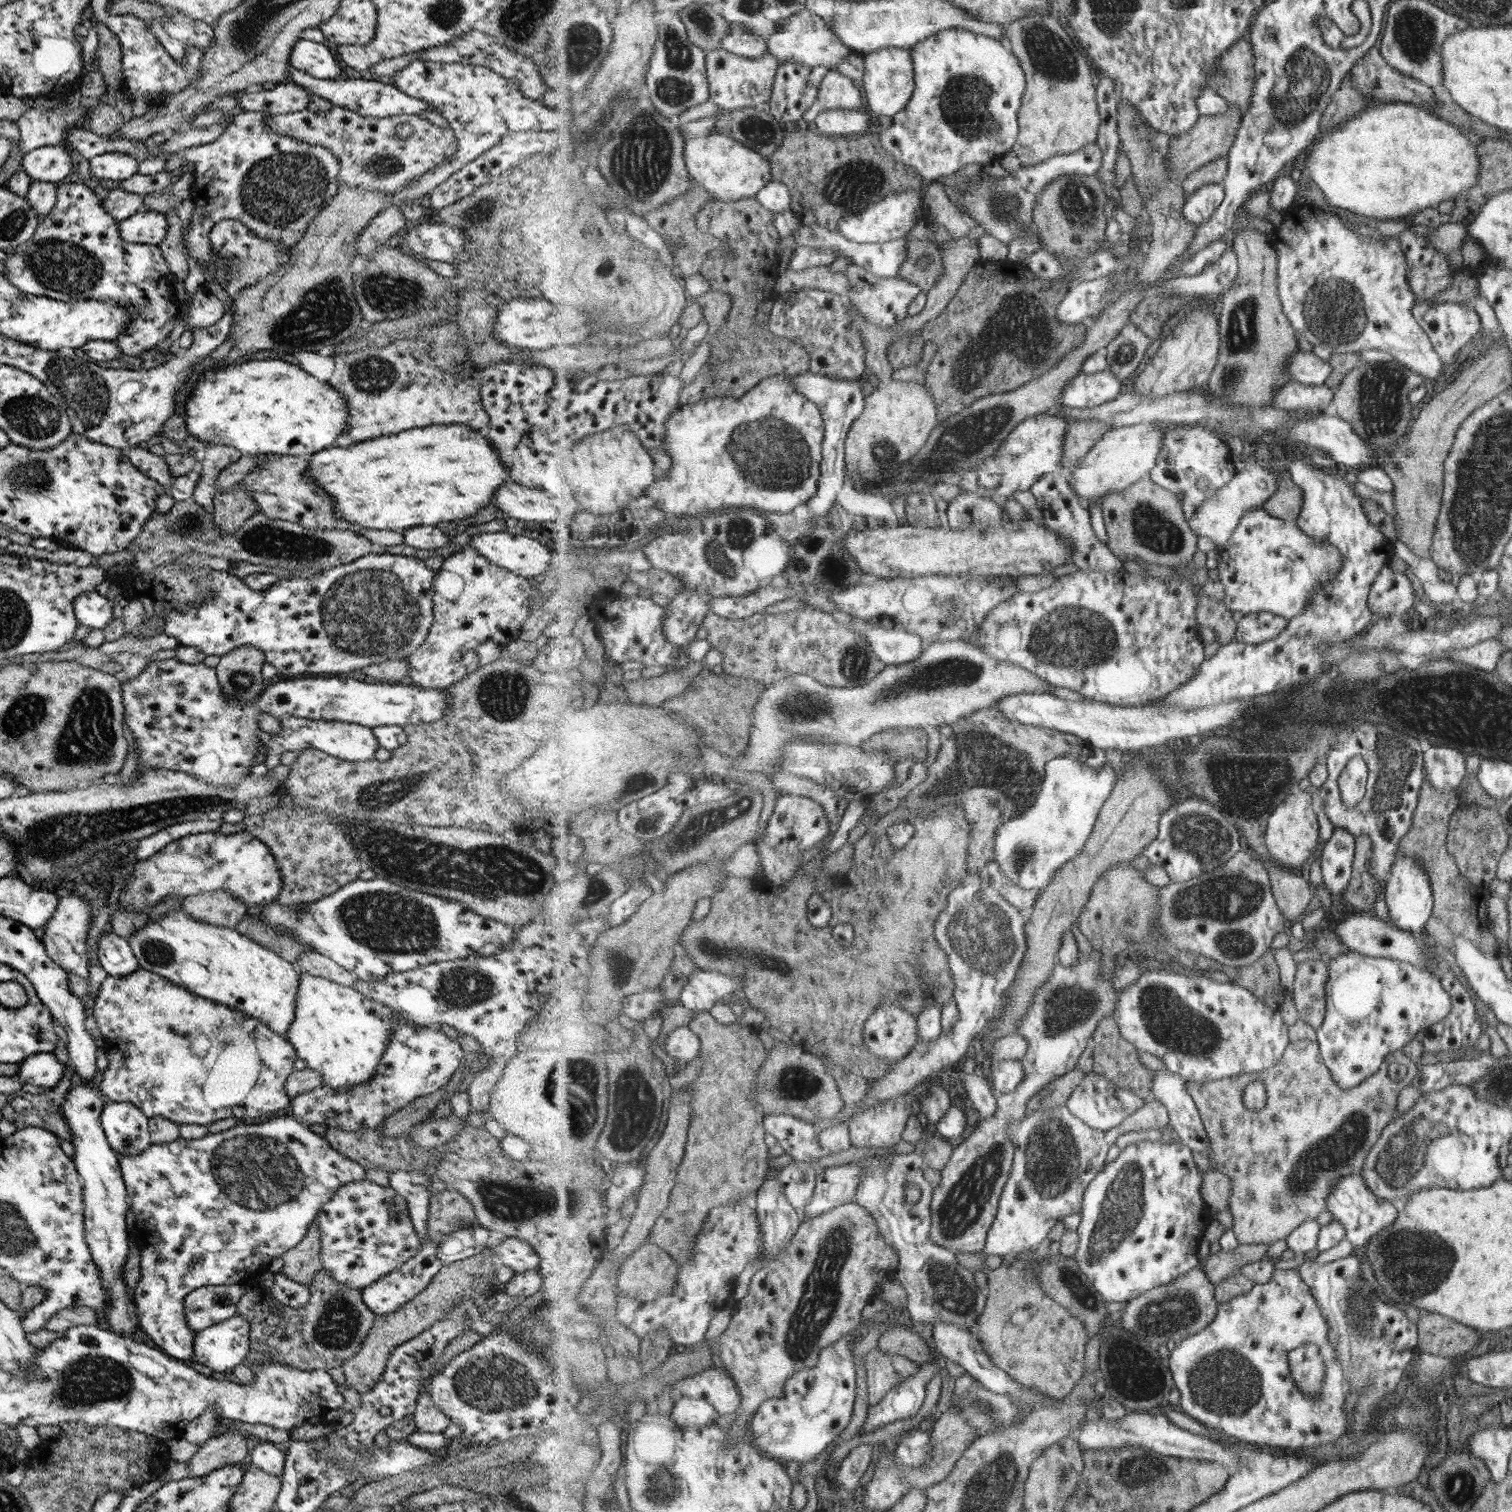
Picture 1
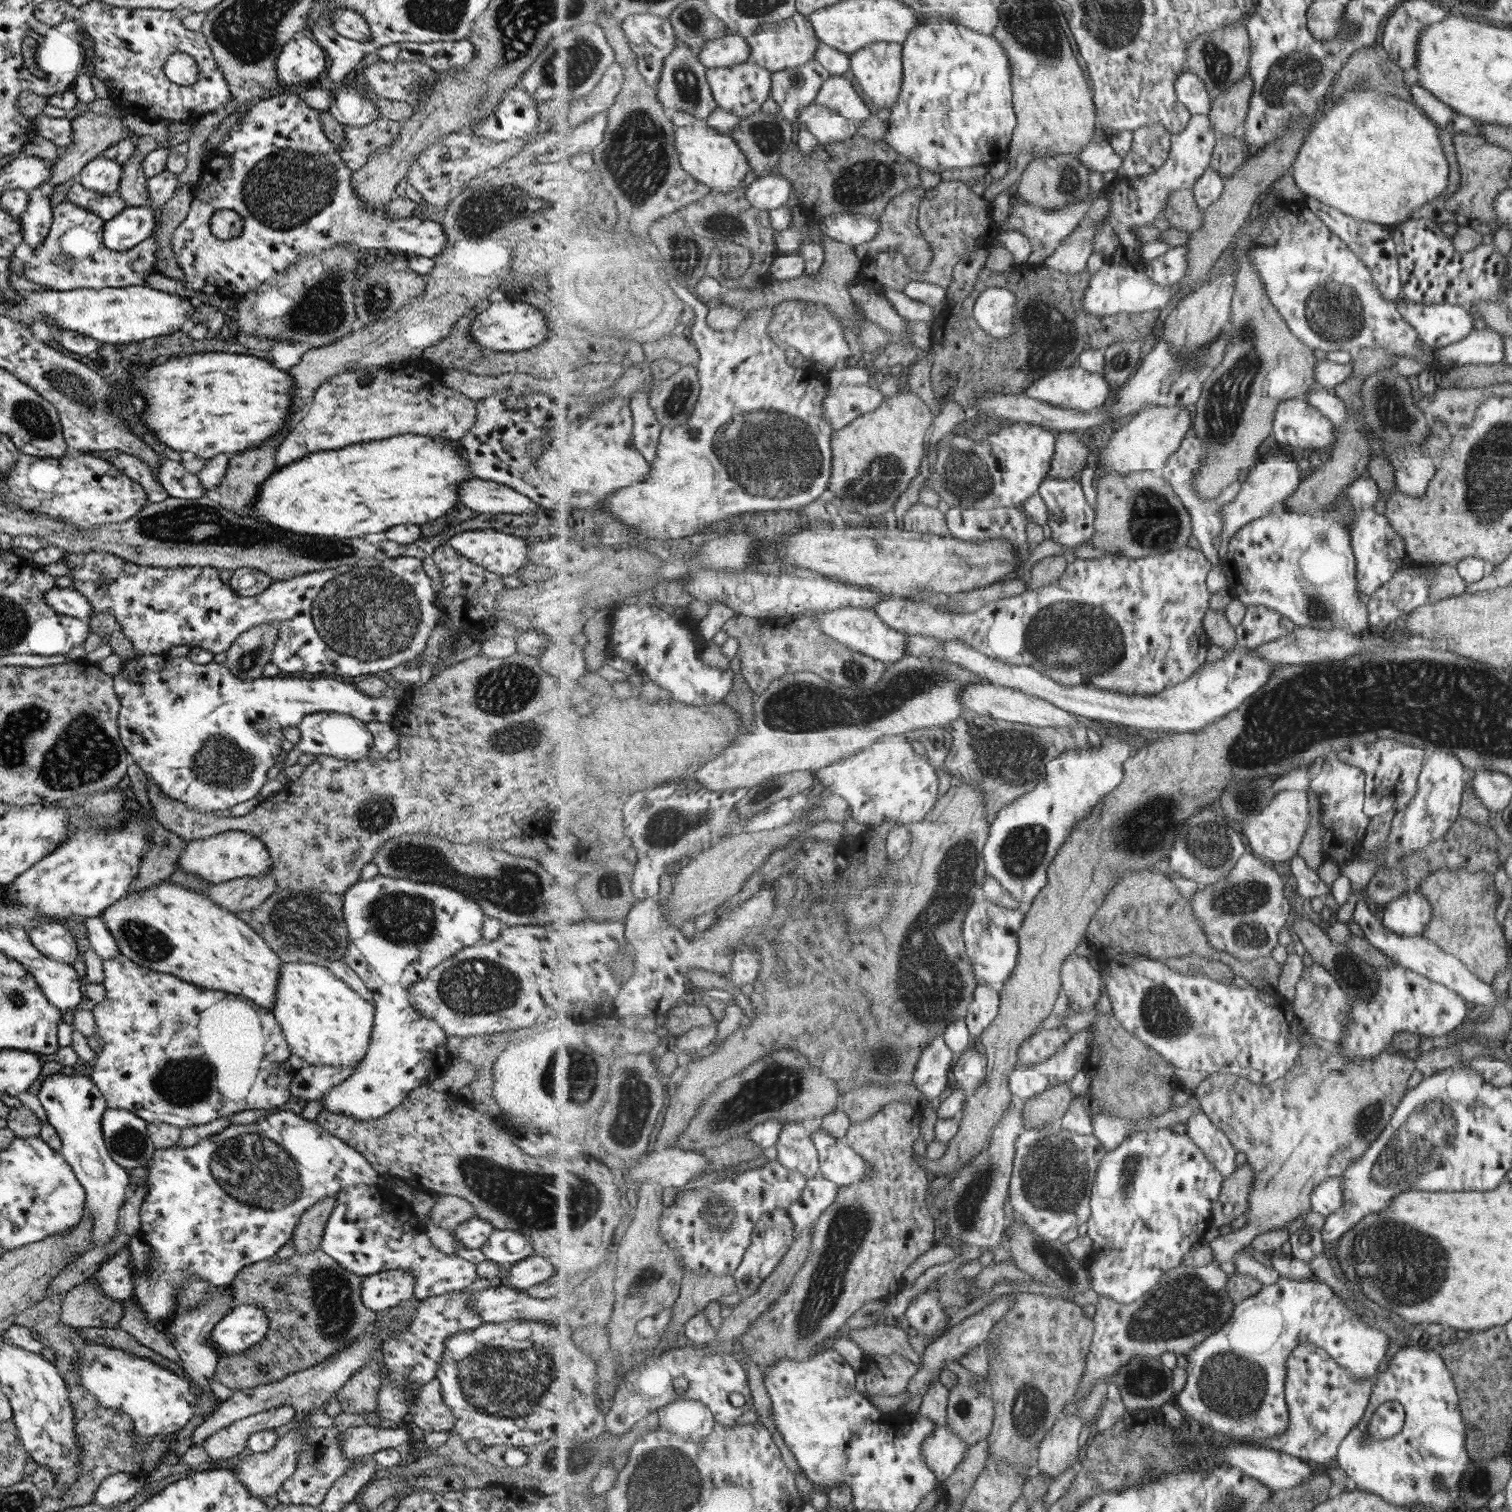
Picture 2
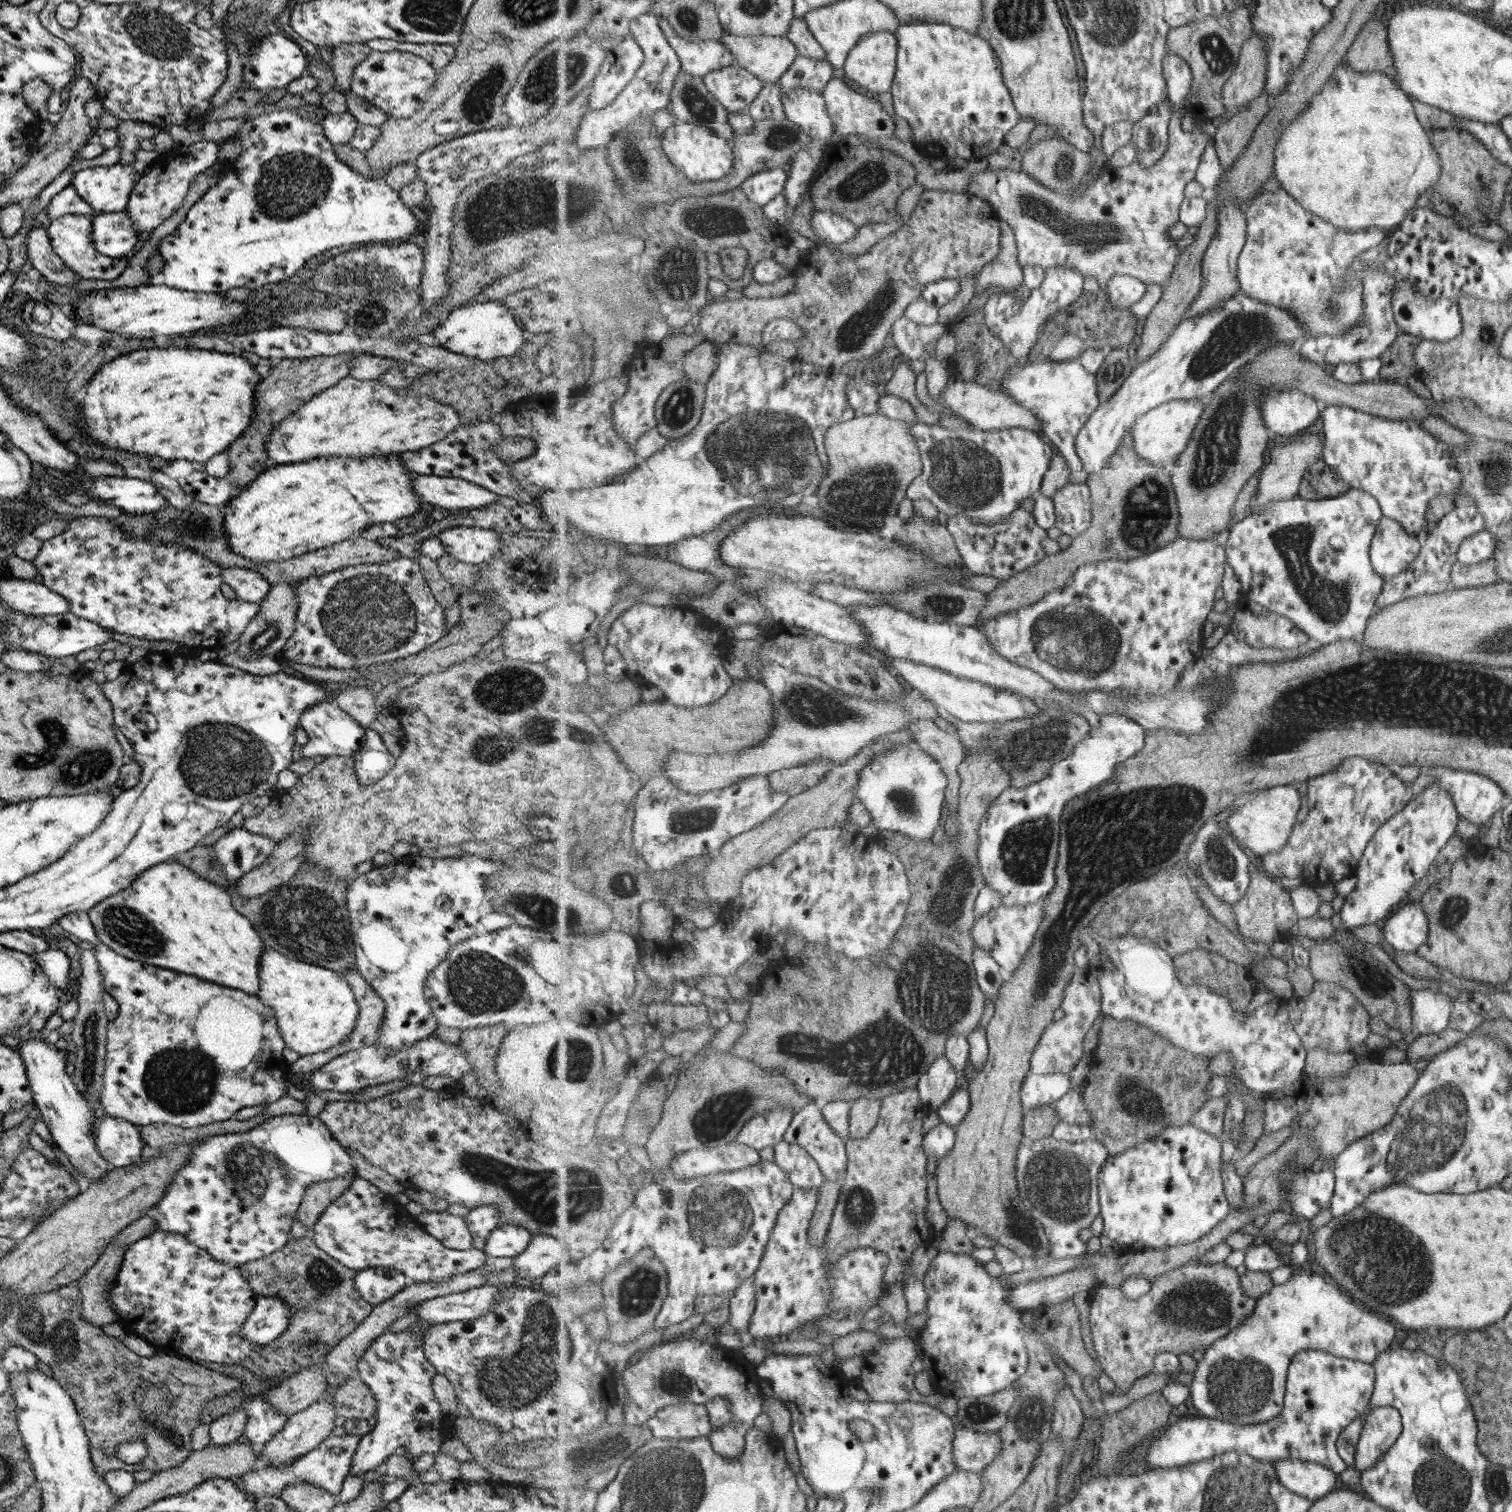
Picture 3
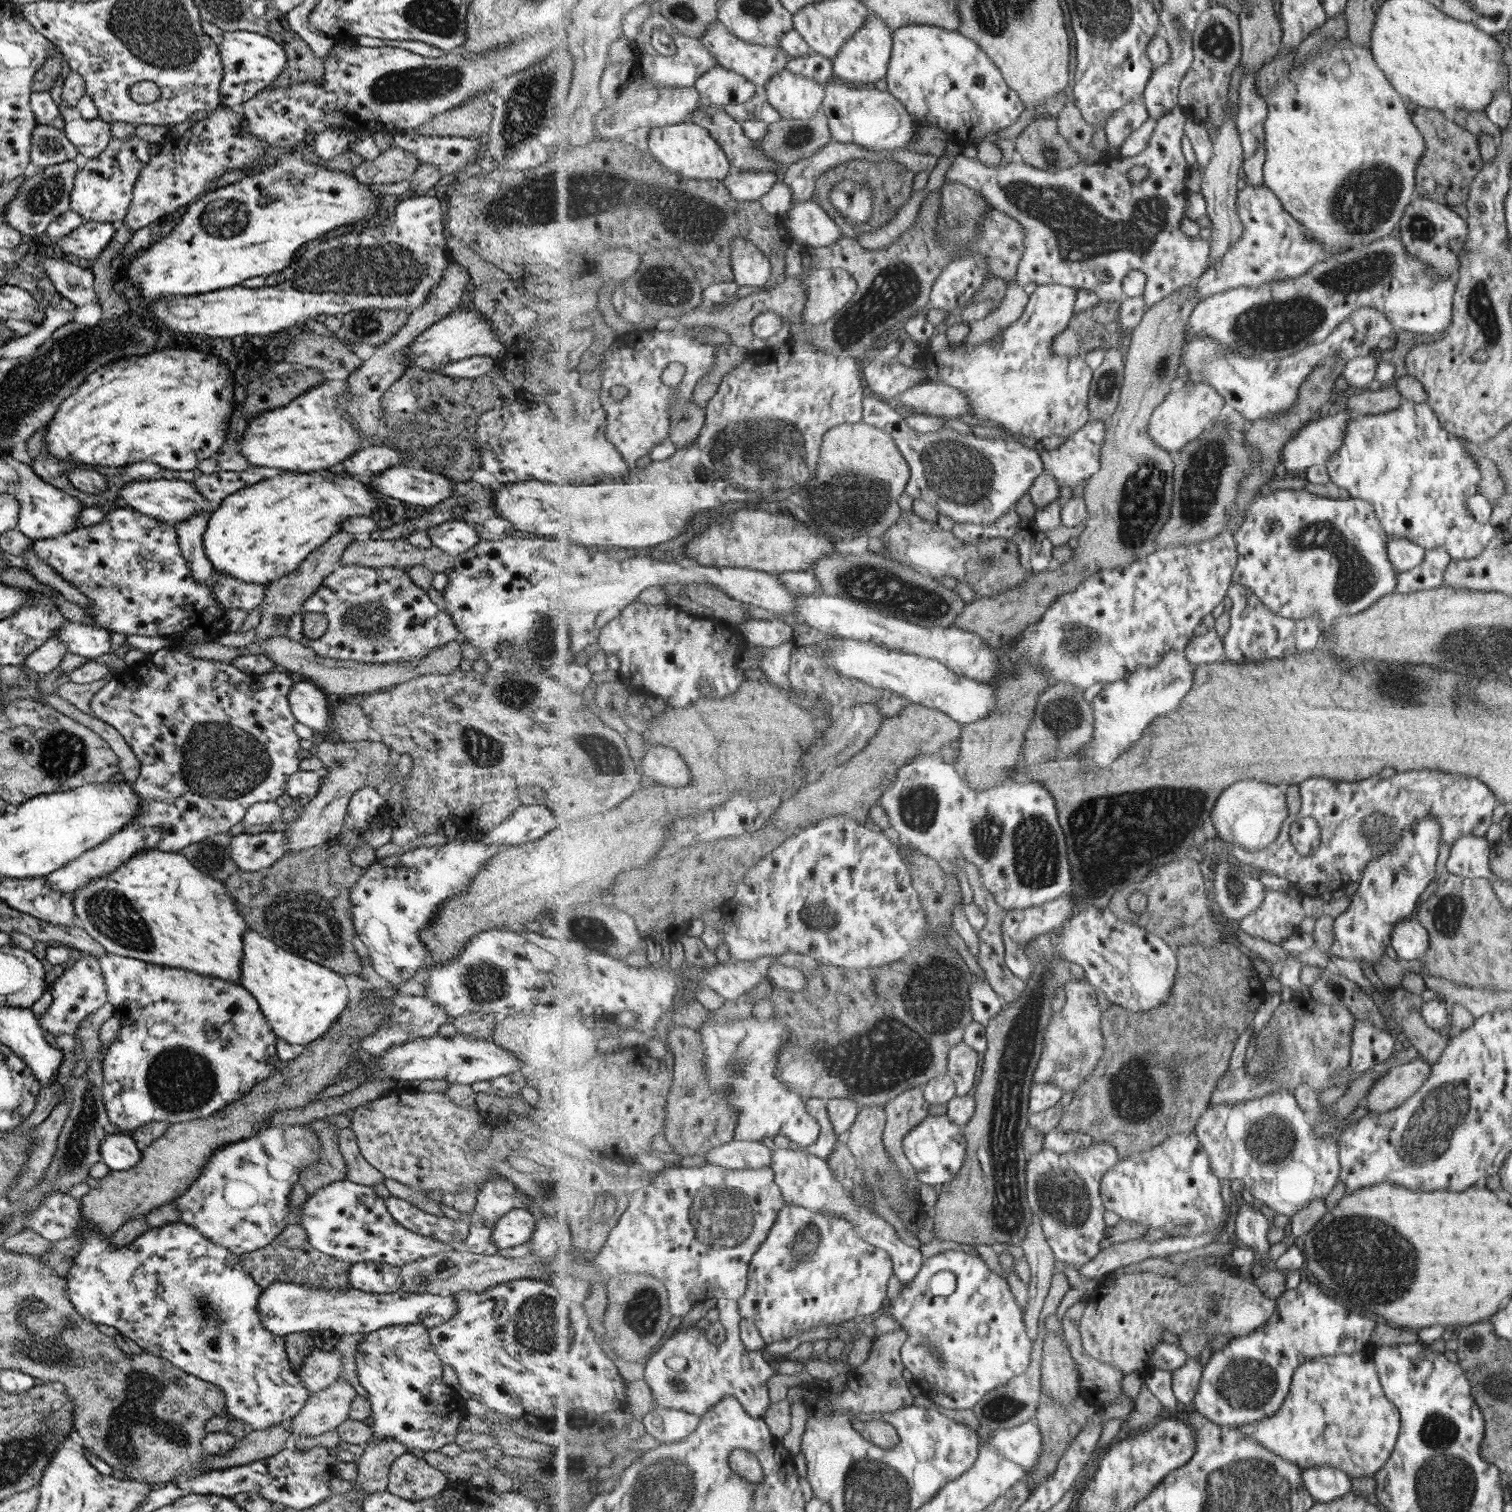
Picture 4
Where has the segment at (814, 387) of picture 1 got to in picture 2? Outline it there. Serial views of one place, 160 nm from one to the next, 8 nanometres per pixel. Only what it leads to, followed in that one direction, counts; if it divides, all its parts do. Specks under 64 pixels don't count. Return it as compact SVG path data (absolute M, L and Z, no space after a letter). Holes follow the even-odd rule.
M828 384L824 401L824 416L834 432L848 427L857 418L877 410L888 397L868 385L833 387Z

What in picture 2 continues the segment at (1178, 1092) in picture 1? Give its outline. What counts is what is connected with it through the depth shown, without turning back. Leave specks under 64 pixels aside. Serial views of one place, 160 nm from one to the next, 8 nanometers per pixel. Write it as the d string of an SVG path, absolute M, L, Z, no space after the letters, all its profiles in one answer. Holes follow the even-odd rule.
M1200 1107L1200 1110L1189 1117L1185 1123L1187 1125L1186 1133L1193 1138L1195 1144L1199 1145L1199 1148L1205 1153L1205 1156L1208 1156L1208 1159L1216 1165L1217 1170L1225 1178L1229 1178L1232 1174L1235 1174L1235 1171L1239 1167L1237 1162L1235 1162L1238 1150L1231 1144L1223 1130L1212 1123L1212 1120L1205 1114L1203 1109Z

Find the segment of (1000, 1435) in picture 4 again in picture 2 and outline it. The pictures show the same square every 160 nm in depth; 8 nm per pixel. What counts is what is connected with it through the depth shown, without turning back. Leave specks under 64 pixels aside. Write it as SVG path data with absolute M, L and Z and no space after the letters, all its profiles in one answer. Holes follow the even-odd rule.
M939 1425L924 1443L924 1455L939 1482L945 1482L964 1462L969 1446L957 1433Z

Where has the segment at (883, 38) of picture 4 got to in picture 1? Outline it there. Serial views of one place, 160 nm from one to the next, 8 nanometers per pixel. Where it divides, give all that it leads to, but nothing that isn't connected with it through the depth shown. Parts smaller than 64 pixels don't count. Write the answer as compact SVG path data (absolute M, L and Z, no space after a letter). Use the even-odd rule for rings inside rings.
M900 47L883 48L866 53L864 57L863 87L868 106L875 116L894 117L908 106L916 90L916 71L912 50Z

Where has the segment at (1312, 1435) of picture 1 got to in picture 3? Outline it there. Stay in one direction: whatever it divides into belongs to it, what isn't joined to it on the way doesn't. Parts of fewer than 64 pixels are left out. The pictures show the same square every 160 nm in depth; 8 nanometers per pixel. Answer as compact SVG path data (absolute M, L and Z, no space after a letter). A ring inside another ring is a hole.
M1312 1260L1303 1262L1303 1264L1290 1263L1291 1268L1293 1268L1293 1276L1291 1280L1288 1280L1285 1284L1275 1285L1269 1293L1263 1295L1258 1299L1257 1306L1255 1307L1254 1313L1241 1325L1233 1330L1227 1337L1221 1337L1217 1340L1215 1344L1207 1348L1204 1351L1203 1358L1200 1360L1195 1372L1193 1382L1191 1383L1191 1402L1193 1403L1195 1409L1199 1410L1203 1417L1210 1419L1219 1419L1228 1423L1238 1424L1238 1425L1254 1425L1267 1423L1270 1420L1275 1419L1277 1416L1281 1416L1281 1412L1284 1411L1284 1401L1286 1388L1288 1383L1288 1373L1291 1367L1292 1361L1296 1359L1299 1352L1305 1350L1321 1350L1324 1352L1332 1353L1338 1357L1344 1357L1345 1359L1355 1360L1357 1362L1365 1362L1365 1364L1374 1365L1376 1361L1380 1358L1381 1354L1385 1350L1389 1350L1392 1346L1396 1345L1398 1342L1399 1330L1398 1324L1392 1319L1385 1317L1384 1315L1377 1314L1362 1306L1356 1302L1352 1297L1349 1297L1347 1293L1343 1293L1342 1289L1330 1279L1323 1278L1322 1275L1318 1276L1311 1271Z

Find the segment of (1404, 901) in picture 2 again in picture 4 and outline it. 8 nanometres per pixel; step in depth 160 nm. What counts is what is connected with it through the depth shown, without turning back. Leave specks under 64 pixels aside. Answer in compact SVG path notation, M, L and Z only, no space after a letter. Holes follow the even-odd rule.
M1403 920L1393 931L1392 948L1403 960L1420 959L1428 950L1428 933L1417 920Z

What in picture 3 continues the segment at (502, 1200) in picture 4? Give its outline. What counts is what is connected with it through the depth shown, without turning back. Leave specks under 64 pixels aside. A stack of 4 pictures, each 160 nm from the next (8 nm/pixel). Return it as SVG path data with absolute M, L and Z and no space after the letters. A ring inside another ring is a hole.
M481 1205L470 1209L464 1221L472 1238L472 1247L482 1250L489 1232L499 1225L498 1206Z

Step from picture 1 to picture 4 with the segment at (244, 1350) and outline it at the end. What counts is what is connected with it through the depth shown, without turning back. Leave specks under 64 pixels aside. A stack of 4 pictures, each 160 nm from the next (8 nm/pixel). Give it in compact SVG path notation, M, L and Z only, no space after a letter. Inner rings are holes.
M273 1281L264 1288L257 1299L261 1326L273 1336L285 1337L295 1332L329 1330L338 1336L368 1333L393 1325L421 1323L427 1328L450 1319L456 1311L451 1293L406 1293L400 1288L391 1293L361 1292L351 1287L346 1291L306 1287L290 1282Z

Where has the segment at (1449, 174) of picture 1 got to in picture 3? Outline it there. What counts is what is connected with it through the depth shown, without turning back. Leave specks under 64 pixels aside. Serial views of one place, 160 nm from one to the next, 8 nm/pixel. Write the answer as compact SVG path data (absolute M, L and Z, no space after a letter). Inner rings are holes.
M1347 58L1336 68L1332 77L1324 84L1324 87L1316 94L1307 111L1303 111L1298 119L1288 124L1284 130L1280 142L1276 144L1275 168L1269 173L1274 175L1291 196L1294 196L1303 208L1309 209L1315 216L1320 216L1323 220L1335 224L1339 228L1349 231L1365 231L1366 229L1376 227L1391 233L1399 228L1401 221L1407 210L1415 206L1415 202L1424 194L1429 187L1435 186L1440 179L1441 164L1438 153L1431 143L1425 128L1419 123L1415 109L1412 107L1412 101L1409 100L1391 75L1381 71L1369 71L1366 73L1355 70L1348 62Z

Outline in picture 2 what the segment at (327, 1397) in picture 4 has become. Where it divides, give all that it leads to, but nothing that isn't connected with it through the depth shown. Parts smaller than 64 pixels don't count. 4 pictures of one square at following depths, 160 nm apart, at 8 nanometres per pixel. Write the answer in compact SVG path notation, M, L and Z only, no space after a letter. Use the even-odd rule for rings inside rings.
M290 1425L278 1433L276 1443L267 1452L246 1452L236 1461L235 1475L239 1484L249 1494L263 1501L266 1496L275 1495L281 1484L293 1474L297 1464L300 1450L302 1449L302 1434L308 1432L310 1426Z

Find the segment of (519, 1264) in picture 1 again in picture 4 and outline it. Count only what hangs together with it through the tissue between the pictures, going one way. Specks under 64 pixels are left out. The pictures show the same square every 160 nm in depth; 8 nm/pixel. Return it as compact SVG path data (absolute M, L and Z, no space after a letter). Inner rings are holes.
M511 1209L501 1215L490 1232L490 1241L501 1248L511 1248L530 1240L536 1216L527 1209Z

